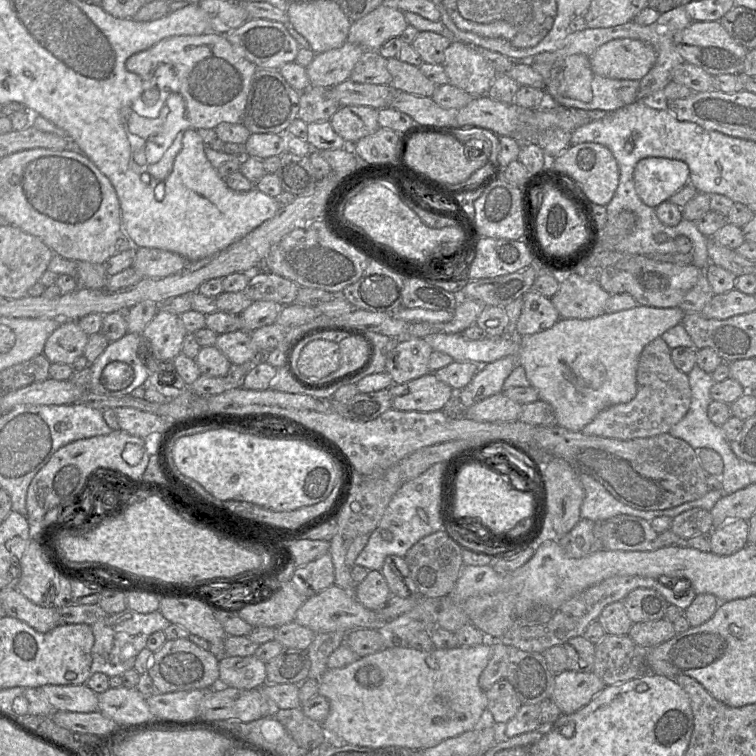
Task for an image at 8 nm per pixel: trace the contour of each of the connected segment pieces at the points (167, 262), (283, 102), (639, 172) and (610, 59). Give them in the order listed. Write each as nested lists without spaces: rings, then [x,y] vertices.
[[[137,248],[133,267],[143,278],[163,278],[182,271],[189,261],[181,255],[157,248]]]
[[[257,68],[248,94],[243,124],[251,133],[279,134],[298,117],[300,92],[292,88],[279,69]]]
[[[650,157],[640,160],[634,169],[634,186],[641,201],[656,209],[690,183],[690,170],[680,160]]]
[[[628,38],[611,40],[589,57],[594,74],[621,80],[640,81],[655,61],[656,52],[651,44]]]

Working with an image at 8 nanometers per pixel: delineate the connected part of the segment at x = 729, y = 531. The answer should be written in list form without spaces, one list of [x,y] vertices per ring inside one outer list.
[[[734,519],[714,528],[710,533],[711,552],[728,556],[748,544],[749,524],[743,519]]]

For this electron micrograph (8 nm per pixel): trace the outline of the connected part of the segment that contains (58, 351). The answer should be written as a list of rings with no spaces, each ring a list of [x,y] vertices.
[[[77,320],[63,321],[46,341],[42,354],[51,364],[72,365],[83,355],[88,339]]]

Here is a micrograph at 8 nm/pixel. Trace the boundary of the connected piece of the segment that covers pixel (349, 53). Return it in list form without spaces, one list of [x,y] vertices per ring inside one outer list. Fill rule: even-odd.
[[[346,41],[341,47],[315,54],[306,72],[312,87],[333,87],[350,78],[365,49]]]

